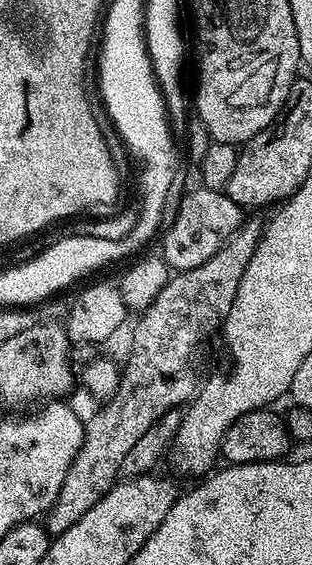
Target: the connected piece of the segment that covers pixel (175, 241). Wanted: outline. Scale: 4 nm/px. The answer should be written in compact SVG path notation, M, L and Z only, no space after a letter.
M195 187L195 192L190 192L178 204L174 212L174 221L165 229L161 237L162 249L160 255L175 273L187 272L212 258L230 237L241 229L244 223L244 210L225 191L213 188Z

